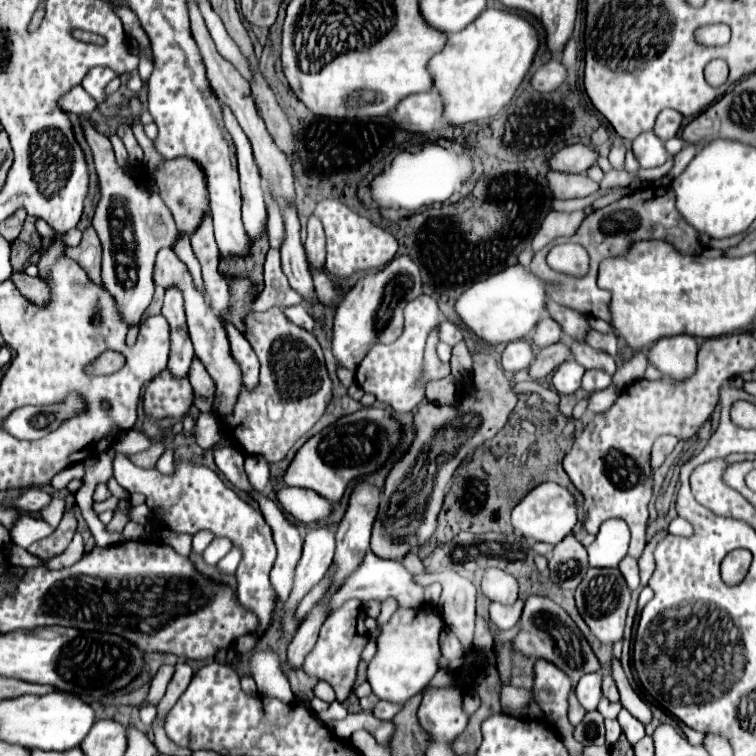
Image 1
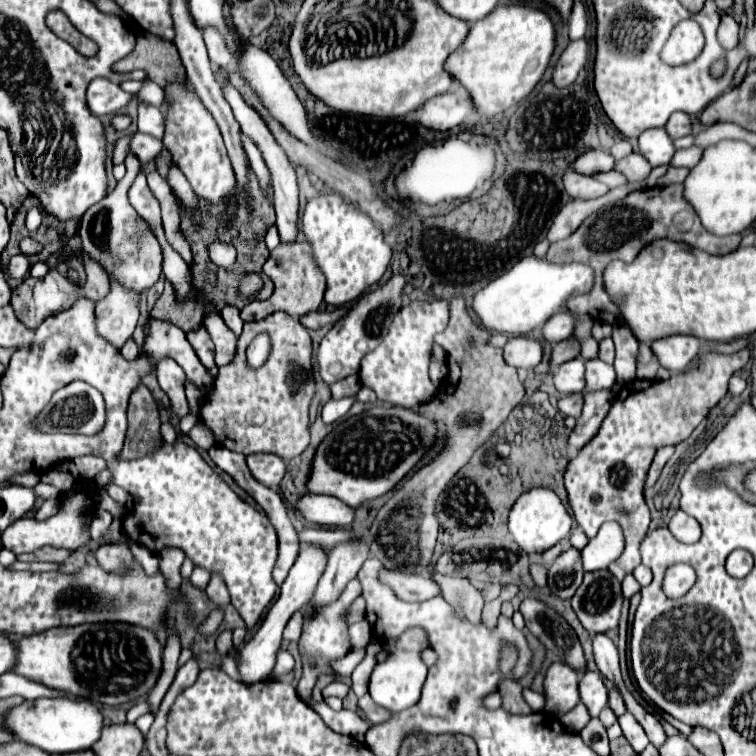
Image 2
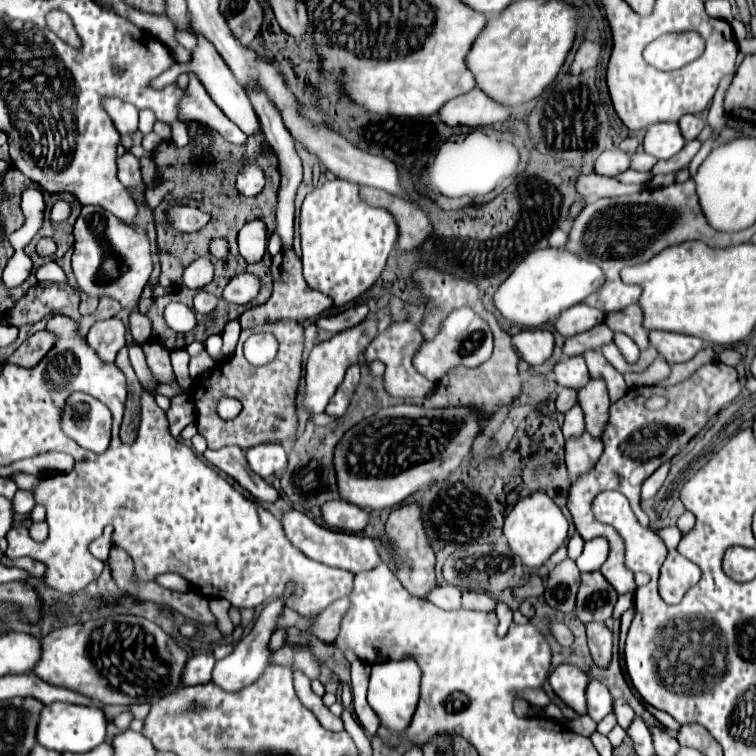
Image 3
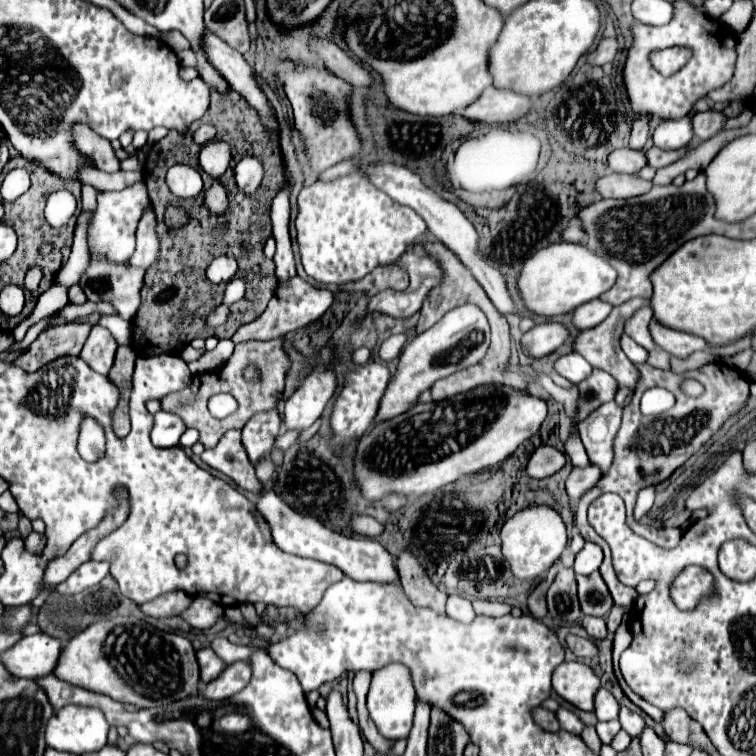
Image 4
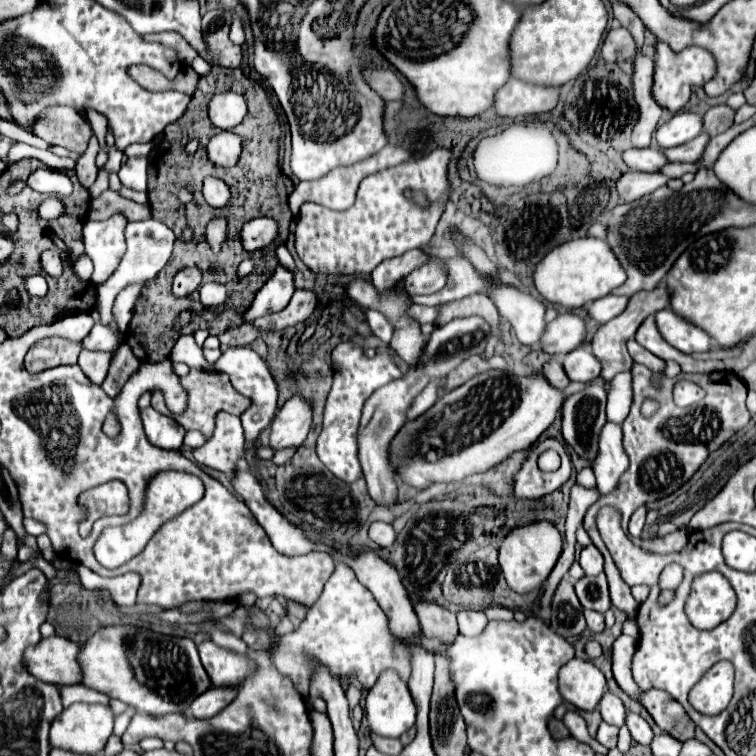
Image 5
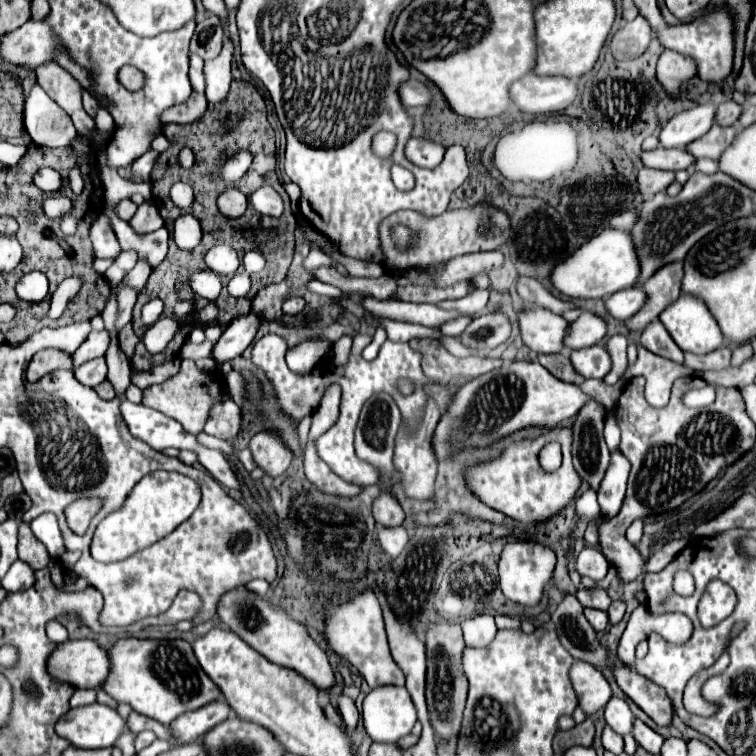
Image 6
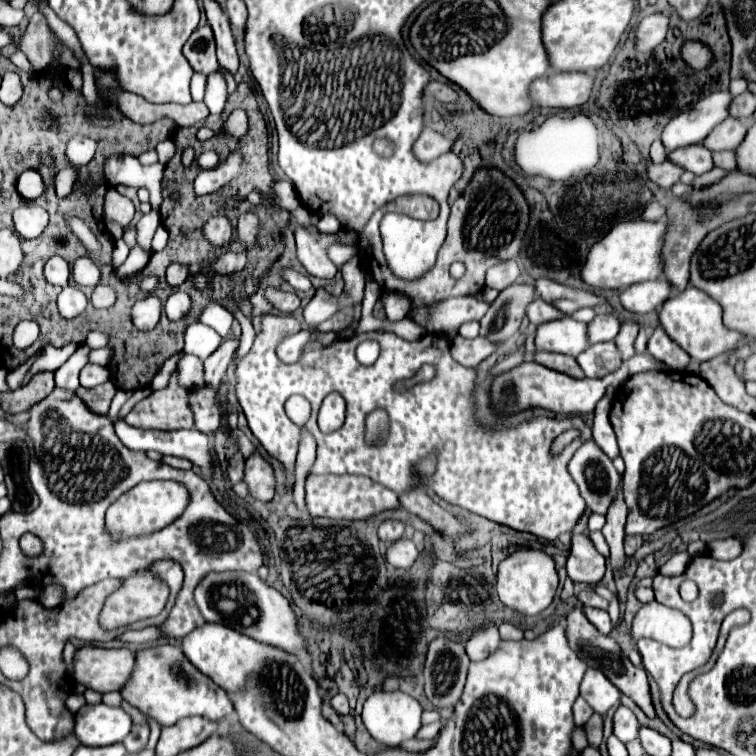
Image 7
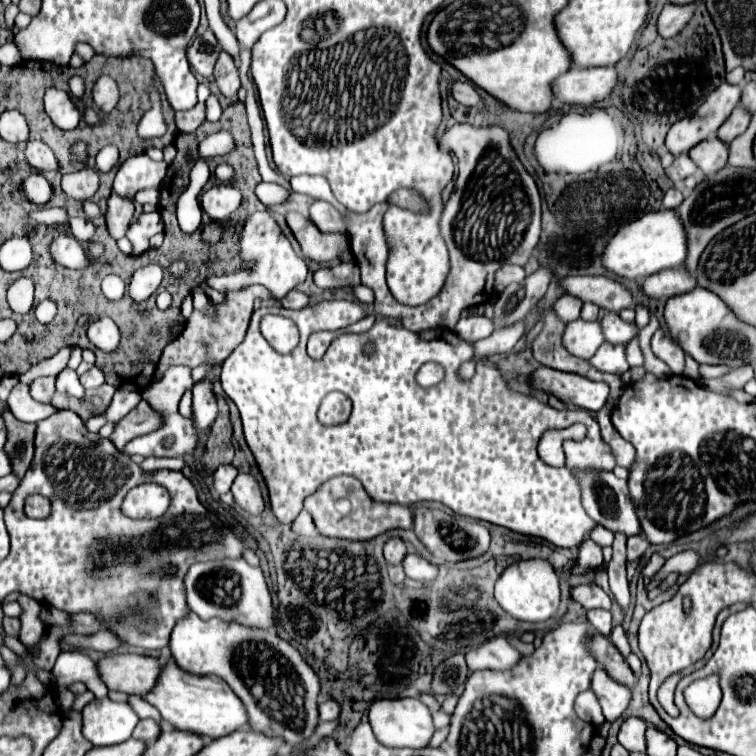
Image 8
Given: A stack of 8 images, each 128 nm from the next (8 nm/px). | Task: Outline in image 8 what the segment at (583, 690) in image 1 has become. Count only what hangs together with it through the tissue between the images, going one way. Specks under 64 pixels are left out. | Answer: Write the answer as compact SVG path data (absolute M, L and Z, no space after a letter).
M630 716L622 722L620 732L618 732L618 742L628 750L628 752L644 752L646 750L646 724L644 720Z

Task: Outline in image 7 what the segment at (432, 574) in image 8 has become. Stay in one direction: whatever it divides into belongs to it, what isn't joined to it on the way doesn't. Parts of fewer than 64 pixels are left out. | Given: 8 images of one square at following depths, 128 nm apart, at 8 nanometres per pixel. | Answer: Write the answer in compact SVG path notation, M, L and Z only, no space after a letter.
M400 538L386 546L386 560L398 570L406 570L408 566L412 566L416 556L418 550L410 538Z

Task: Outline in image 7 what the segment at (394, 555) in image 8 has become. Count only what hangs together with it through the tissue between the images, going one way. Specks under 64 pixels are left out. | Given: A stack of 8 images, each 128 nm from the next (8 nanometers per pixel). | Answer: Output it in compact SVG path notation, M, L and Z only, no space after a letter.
M384 520L378 528L378 536L382 542L390 542L390 540L398 540L404 534L404 524L400 520Z

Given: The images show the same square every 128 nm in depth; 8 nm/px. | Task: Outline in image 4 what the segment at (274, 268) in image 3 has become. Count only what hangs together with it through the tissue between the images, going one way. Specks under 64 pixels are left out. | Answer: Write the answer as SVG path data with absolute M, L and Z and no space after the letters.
M294 276L294 278L288 278L288 282L280 284L274 292L274 298L270 300L268 308L264 310L264 314L260 318L256 318L254 322L250 324L244 324L234 336L232 340L234 342L240 342L240 340L248 340L248 338L276 338L276 336L284 336L292 330L298 330L314 320L318 320L334 302L334 294L330 290L322 290L322 288L314 288L312 284L308 284L306 280Z

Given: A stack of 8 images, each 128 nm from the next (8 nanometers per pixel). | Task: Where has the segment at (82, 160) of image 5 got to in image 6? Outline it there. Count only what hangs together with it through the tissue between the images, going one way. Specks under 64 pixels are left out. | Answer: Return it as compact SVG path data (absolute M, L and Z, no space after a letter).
M48 62L36 70L36 80L46 94L70 114L78 132L88 134L90 130L96 130L94 120L82 108L82 86L68 70L56 62Z

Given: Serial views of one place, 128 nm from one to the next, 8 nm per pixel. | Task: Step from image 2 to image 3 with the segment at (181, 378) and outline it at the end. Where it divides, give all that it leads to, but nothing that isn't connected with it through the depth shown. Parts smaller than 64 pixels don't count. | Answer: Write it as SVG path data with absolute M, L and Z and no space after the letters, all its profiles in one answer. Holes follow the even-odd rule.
M152 342L142 344L142 350L144 350L146 362L148 362L152 374L156 376L156 380L160 384L176 384L174 370L172 370L172 364L170 364L170 352L156 342L154 344ZM176 394L172 398L172 404L168 408L168 422L170 422L170 430L172 436L180 436L182 428L188 426L190 422L196 420L196 410L194 410L194 402L188 394Z

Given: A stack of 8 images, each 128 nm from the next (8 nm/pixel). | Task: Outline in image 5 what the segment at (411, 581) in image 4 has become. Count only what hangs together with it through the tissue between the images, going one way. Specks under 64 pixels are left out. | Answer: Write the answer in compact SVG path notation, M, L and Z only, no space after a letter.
M416 600L414 612L420 620L420 628L426 636L436 636L444 642L452 642L458 634L456 614L452 614L446 606L428 600Z

